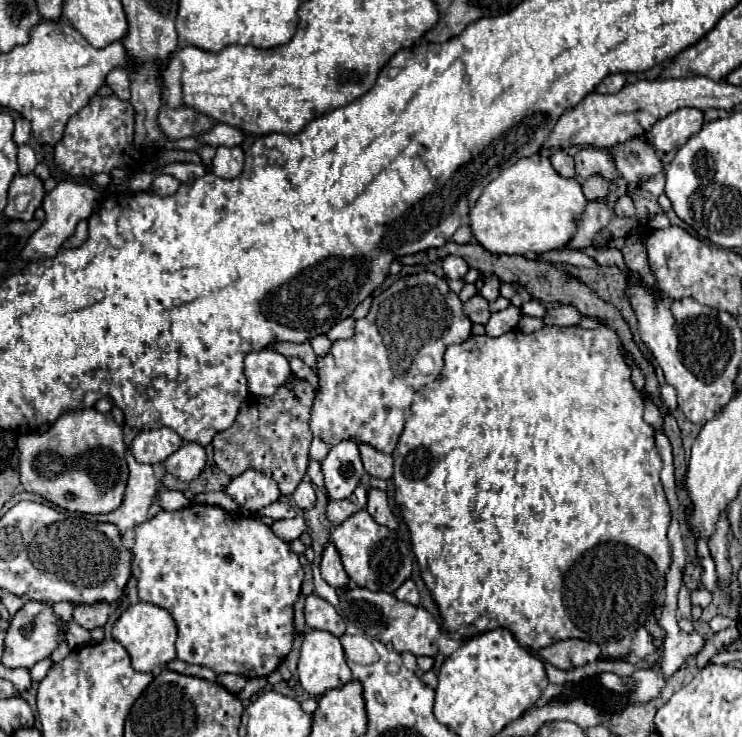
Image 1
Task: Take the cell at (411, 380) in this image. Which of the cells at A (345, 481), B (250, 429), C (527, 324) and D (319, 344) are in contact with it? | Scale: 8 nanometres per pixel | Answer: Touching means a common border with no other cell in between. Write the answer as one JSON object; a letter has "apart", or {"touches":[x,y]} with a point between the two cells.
{"A":{"touches":[346,439]},"B":{"touches":[309,416]},"C":"apart","D":{"touches":[328,353]}}

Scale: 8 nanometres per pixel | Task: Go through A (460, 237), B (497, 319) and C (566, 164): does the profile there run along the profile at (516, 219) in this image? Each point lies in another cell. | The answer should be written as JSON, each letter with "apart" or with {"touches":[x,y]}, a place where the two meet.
{"A":{"touches":[471,230]},"B":"apart","C":{"touches":[557,171]}}

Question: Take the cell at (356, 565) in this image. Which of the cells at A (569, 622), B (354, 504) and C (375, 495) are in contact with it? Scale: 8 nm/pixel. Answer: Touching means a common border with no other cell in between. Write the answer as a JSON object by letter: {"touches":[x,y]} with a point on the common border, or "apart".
{"A":{"touches":[412,551]},"B":{"touches":[349,516]},"C":{"touches":[379,523]}}

